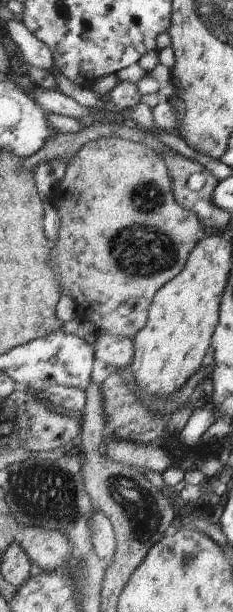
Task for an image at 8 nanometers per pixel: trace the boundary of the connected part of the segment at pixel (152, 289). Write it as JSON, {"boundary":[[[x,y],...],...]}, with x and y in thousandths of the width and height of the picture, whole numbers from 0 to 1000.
{"boundary":[[[433,224],[429,227],[382,230],[365,239],[352,239],[339,243],[339,252],[283,270],[292,278],[258,301],[275,320],[253,324],[266,368],[249,376],[253,384],[240,394],[223,397],[219,435],[245,441],[245,449],[258,451],[258,462],[266,464],[275,480],[313,482],[330,493],[339,493],[339,482],[361,480],[378,485],[386,497],[335,497],[356,510],[382,503],[382,500],[416,500],[416,493],[433,493],[425,500],[442,500],[442,507],[459,507],[451,513],[468,513],[468,510],[485,513],[485,516],[476,516],[485,523],[468,523],[468,520],[459,520],[459,523],[391,523],[416,539],[425,539],[425,544],[459,542],[494,549],[571,554],[639,523],[644,497],[665,479],[691,472],[712,461],[747,456],[751,451],[781,444],[815,412],[841,404],[841,399],[871,386],[880,386],[880,376],[871,376],[871,369],[863,369],[863,356],[854,356],[837,345],[807,345],[760,330],[738,310],[725,273],[712,270],[691,253],[605,234],[554,230],[524,224]]]}

